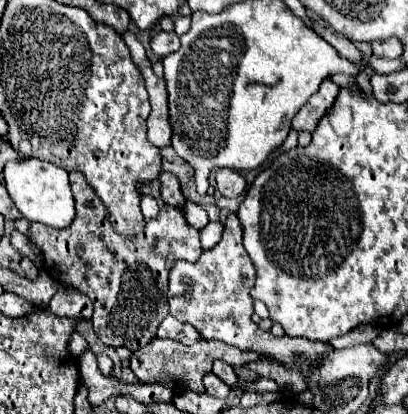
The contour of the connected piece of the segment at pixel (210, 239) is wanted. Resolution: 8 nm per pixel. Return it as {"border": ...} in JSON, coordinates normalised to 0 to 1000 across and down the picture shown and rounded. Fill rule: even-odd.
{"border":[[[510,536],[505,551],[490,556],[490,565],[495,565],[495,570],[490,570],[490,575],[495,575],[495,599],[500,599],[500,604],[515,604],[520,594],[529,594],[529,589],[539,585],[544,556],[549,556],[544,536]]]}

